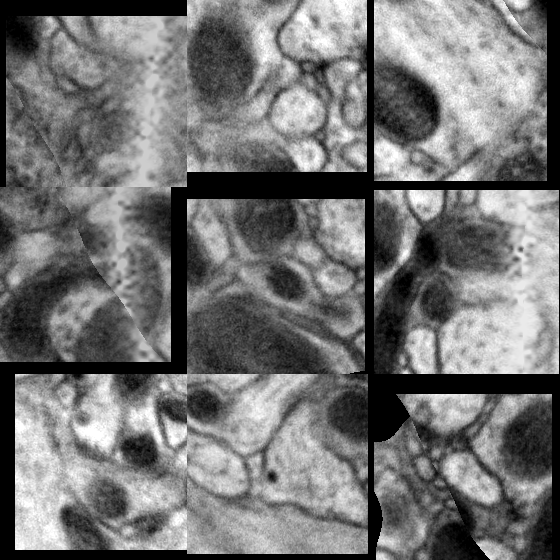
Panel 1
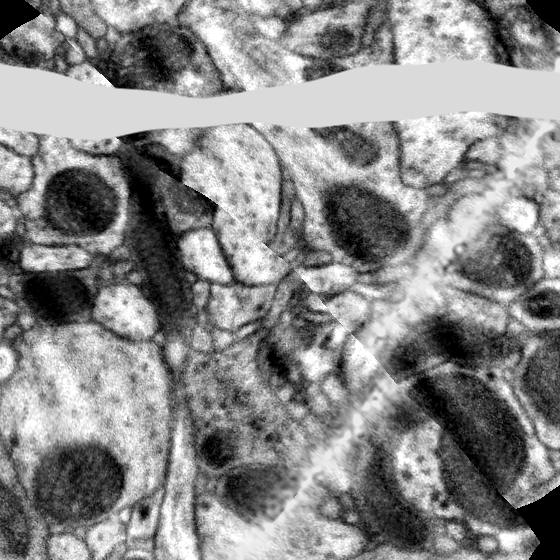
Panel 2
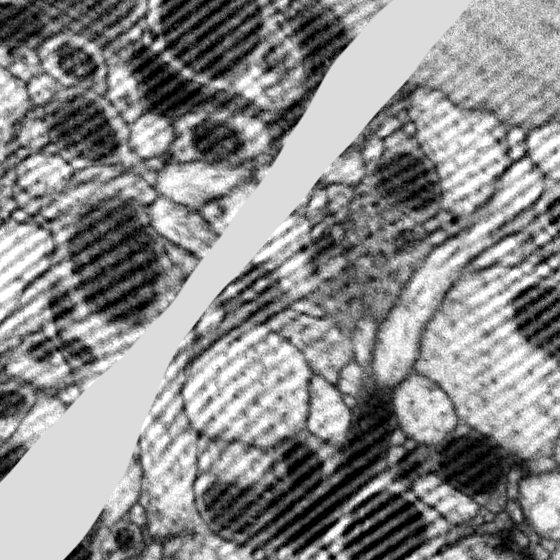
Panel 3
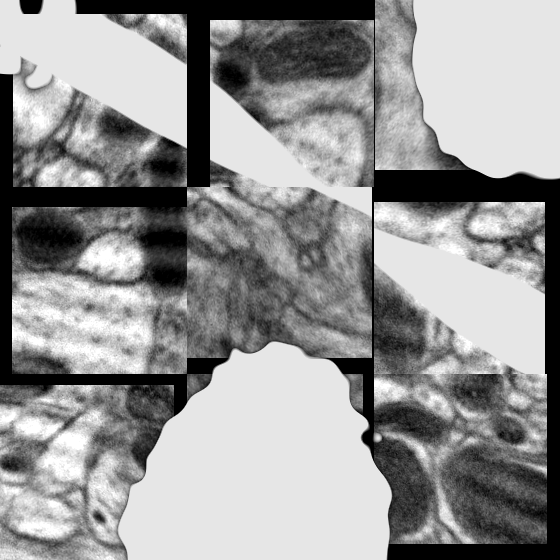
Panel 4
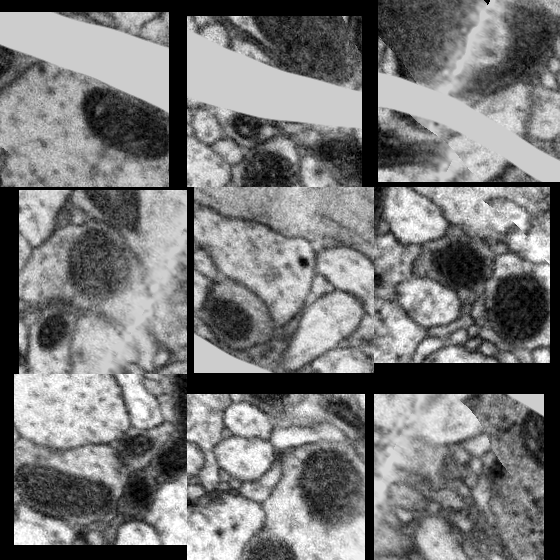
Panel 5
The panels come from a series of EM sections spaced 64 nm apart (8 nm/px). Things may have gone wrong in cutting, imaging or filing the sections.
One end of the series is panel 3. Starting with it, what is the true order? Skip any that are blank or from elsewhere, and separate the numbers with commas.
3, 2, 1, 4, 5

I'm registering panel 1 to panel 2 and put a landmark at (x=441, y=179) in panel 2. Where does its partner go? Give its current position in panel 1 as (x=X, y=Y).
(x=300, y=62)

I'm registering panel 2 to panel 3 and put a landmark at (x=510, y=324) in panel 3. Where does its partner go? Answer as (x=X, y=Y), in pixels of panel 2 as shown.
(x=112, y=447)

